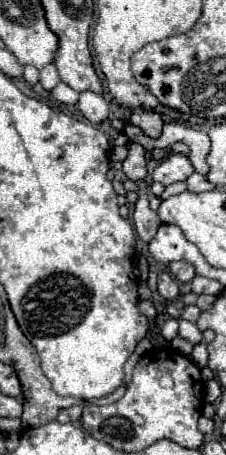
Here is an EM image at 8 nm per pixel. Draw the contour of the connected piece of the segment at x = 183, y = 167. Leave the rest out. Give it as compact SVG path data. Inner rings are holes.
M171 154L167 156L163 162L159 162L159 166L153 170L153 180L161 182L163 186L169 186L173 182L179 180L187 180L191 174L195 172L191 160L183 154Z

